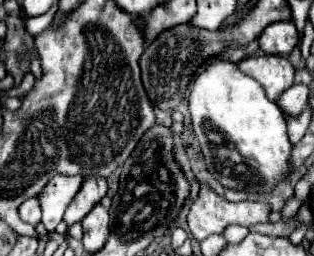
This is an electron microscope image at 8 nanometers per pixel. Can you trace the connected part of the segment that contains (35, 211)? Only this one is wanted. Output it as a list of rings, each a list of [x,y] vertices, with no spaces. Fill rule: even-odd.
[[[29,198],[25,200],[21,206],[19,206],[19,216],[23,222],[29,222],[29,224],[39,224],[41,222],[41,210],[39,210],[39,202],[37,198]]]

